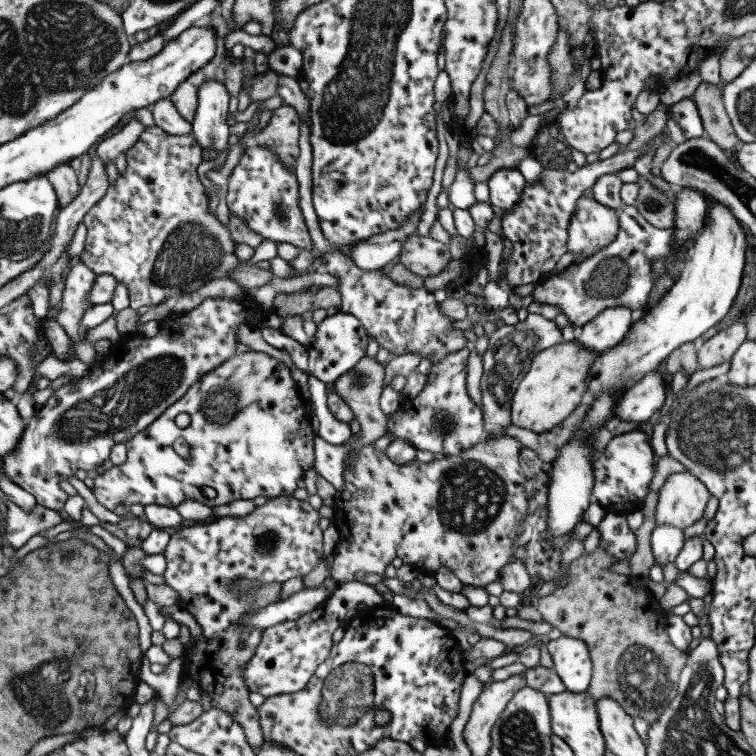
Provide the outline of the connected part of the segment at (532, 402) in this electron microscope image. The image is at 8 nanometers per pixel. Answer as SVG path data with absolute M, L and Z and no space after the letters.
M573 341L560 342L533 356L528 372L512 396L512 424L542 434L568 418L587 392L584 379L592 367L592 361L596 361L598 355L600 353L584 350Z

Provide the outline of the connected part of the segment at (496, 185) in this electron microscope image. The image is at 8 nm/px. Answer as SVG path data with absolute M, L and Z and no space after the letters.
M500 168L488 178L490 203L502 211L512 210L522 192L526 188L527 180L518 169Z

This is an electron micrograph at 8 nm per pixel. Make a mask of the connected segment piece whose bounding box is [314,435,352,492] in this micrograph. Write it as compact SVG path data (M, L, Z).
M322 437L314 438L314 468L330 482L337 492L344 488L344 458L351 449L351 444L330 444Z

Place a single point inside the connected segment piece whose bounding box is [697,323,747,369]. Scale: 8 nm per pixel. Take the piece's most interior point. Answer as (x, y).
(720, 348)

